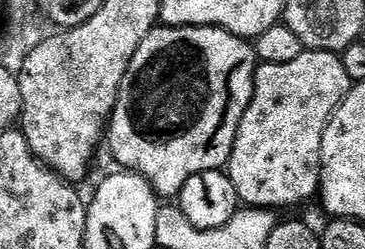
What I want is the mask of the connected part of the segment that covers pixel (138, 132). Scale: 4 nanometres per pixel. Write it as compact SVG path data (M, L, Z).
M168 25L155 27L136 47L136 55L132 55L132 63L124 75L124 83L118 92L114 111L108 122L108 141L110 137L110 153L119 161L123 170L138 173L153 187L155 193L162 199L177 198L178 192L192 179L192 175L200 175L200 171L213 169L225 170L230 164L232 147L236 143L236 131L240 127L240 119L244 119L244 111L248 103L252 103L254 94L254 73L260 62L254 53L253 44L247 38L232 35L227 29L217 29L215 25Z

